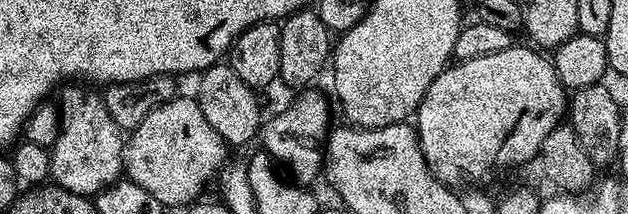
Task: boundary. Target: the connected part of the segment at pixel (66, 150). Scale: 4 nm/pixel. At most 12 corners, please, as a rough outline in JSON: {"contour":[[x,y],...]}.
{"contour":[[67,85],[54,186],[94,197],[124,174],[125,139],[98,90]]}

